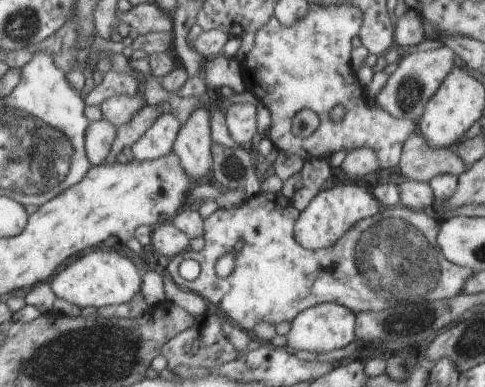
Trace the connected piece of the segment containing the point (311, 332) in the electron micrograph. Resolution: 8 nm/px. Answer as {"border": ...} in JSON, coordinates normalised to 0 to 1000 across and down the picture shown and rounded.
{"border":[[[664,783],[631,798],[600,832],[600,853],[592,863],[592,897],[610,910],[635,904],[635,910],[685,910],[713,899],[730,879],[730,811],[720,793],[697,783]]]}

